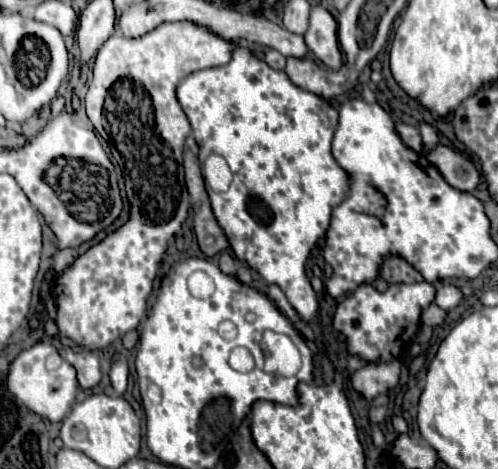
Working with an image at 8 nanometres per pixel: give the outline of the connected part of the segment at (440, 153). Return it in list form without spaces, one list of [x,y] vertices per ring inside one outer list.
[[[438,145],[430,155],[428,155],[428,161],[434,163],[442,177],[456,189],[460,191],[476,191],[478,183],[480,183],[480,173],[476,171],[474,163],[468,161],[466,157],[462,157],[460,153],[444,147],[444,145]]]

